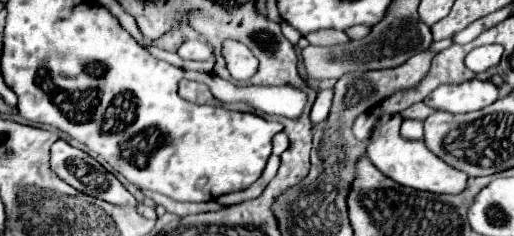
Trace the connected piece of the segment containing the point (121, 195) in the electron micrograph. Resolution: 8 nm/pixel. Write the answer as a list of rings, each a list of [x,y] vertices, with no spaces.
[[[56,140],[56,142],[52,144],[50,166],[52,166],[52,170],[54,170],[66,184],[70,184],[72,188],[76,188],[76,190],[80,190],[80,192],[84,192],[84,194],[88,194],[88,196],[106,200],[106,202],[110,202],[110,204],[136,206],[138,212],[140,212],[144,218],[156,220],[156,212],[154,212],[154,208],[144,206],[144,204],[138,204],[136,198],[134,198],[134,196],[132,196],[132,194],[118,182],[118,178],[116,178],[112,172],[108,172],[100,162],[96,162],[96,160],[94,160],[92,156],[88,156],[86,152],[82,152],[82,150],[78,150],[78,148],[70,146],[68,142],[64,142],[64,140]]]

